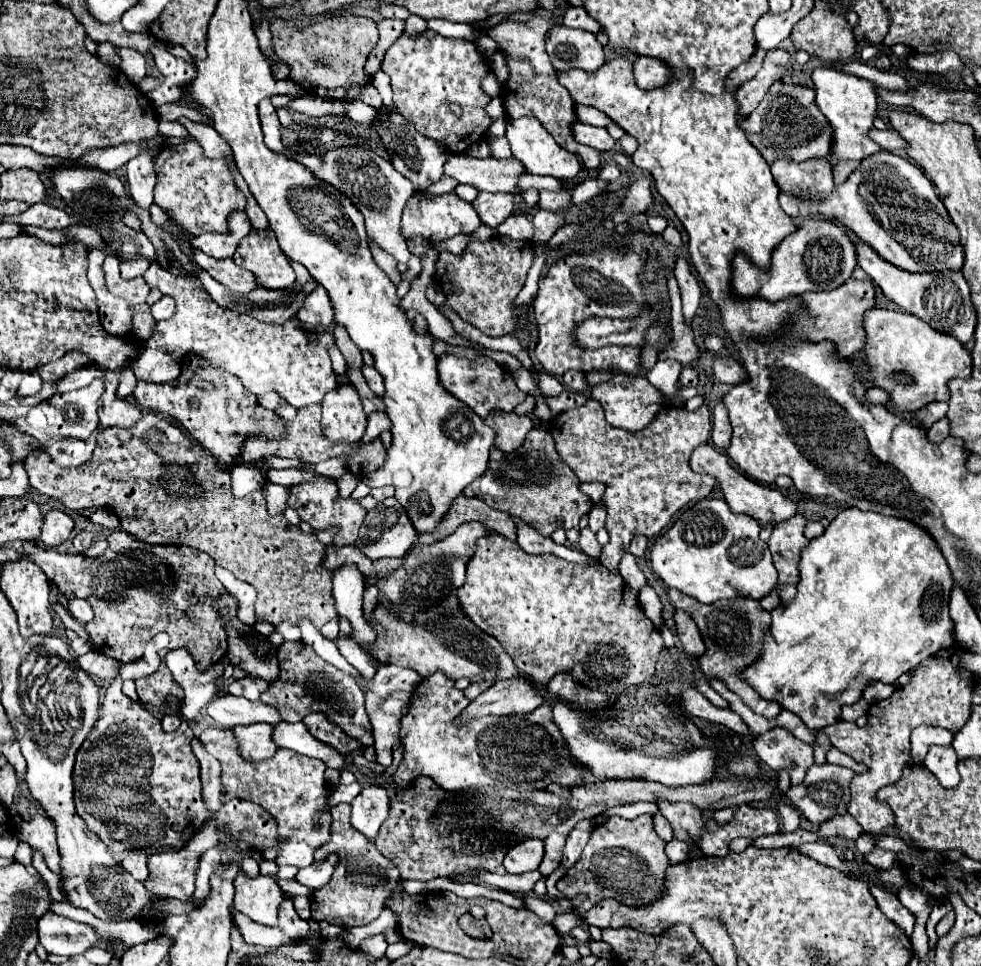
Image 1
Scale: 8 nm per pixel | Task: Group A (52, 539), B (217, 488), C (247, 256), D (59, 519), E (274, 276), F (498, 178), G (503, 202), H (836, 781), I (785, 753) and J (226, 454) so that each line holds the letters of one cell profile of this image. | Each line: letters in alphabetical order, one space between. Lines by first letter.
A D
B
C E
F
G
H
I
J

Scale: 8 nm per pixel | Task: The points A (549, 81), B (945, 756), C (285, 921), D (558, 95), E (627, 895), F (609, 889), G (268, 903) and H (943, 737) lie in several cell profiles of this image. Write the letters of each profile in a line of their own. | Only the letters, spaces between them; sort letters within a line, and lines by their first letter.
A D
B
C
E F
G
H

